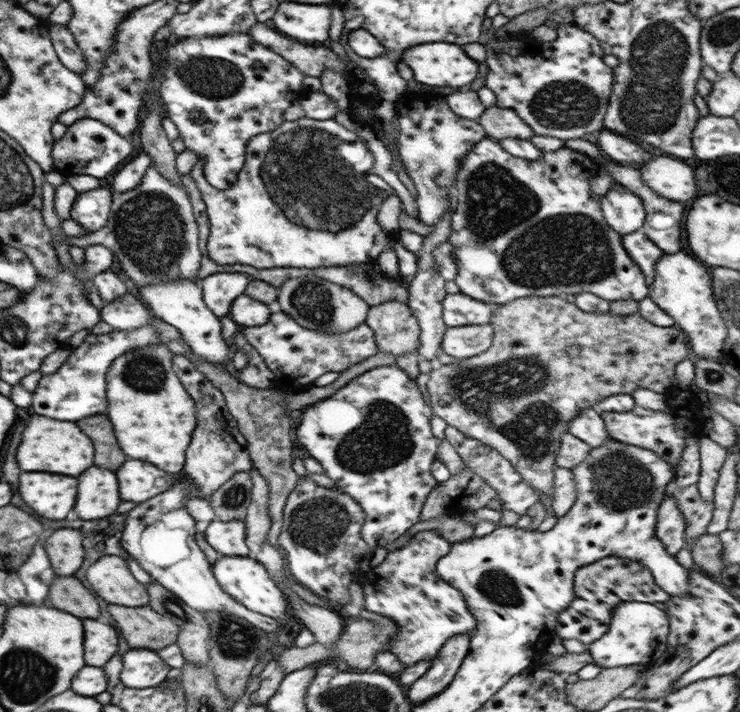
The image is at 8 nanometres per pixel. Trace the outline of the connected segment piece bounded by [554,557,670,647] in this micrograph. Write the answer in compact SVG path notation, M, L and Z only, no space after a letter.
M606 557L597 560L592 564L579 568L575 572L575 597L556 619L555 636L561 638L562 641L575 639L584 644L584 646L590 647L590 644L596 642L608 632L613 610L621 602L649 602L662 605L669 597L669 594L656 584L650 569L639 562L620 557Z

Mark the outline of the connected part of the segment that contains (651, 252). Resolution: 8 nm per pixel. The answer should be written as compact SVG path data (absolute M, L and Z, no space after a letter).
M642 230L622 236L621 241L630 258L641 268L647 284L652 285L656 279L655 262L663 255L663 250L660 250Z

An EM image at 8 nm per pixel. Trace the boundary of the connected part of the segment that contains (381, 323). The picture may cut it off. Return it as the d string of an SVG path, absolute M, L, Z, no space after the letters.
M390 299L371 306L365 323L374 331L382 352L398 357L420 348L421 328L406 303Z

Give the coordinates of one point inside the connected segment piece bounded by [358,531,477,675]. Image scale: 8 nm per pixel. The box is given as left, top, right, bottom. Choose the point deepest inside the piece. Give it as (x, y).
(405, 587)

